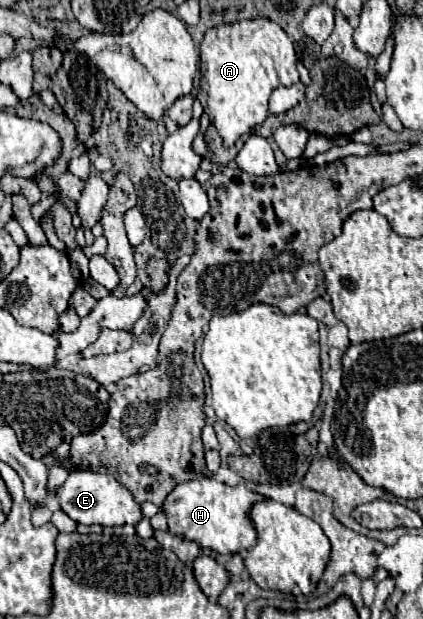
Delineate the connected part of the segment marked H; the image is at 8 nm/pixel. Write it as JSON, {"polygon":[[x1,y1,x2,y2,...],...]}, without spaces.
{"polygon":[[199,477,189,483,177,485,167,495,163,509,169,517,169,531,173,535,183,535,191,541,197,541,201,547,207,547,223,555,231,555,251,549,257,543,257,531,249,517,249,511,257,501,263,499,267,497,253,491,245,483,229,487,217,481,215,477]]}

